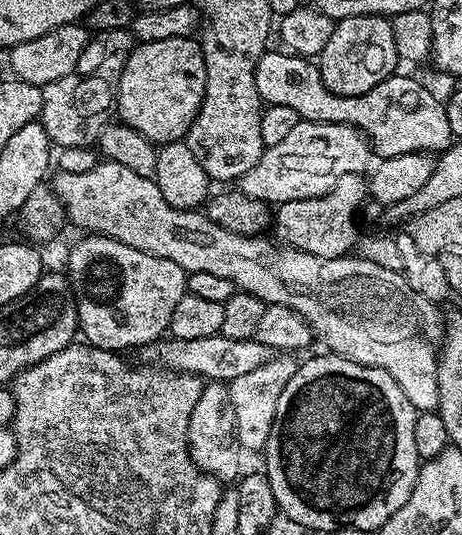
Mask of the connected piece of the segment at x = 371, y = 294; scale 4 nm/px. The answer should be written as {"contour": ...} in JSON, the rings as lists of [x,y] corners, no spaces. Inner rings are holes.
{"contour":[[[103,159],[85,174],[58,172],[55,177],[52,187],[64,206],[67,221],[83,228],[83,233],[107,236],[116,242],[124,242],[124,246],[144,250],[156,258],[168,258],[188,274],[204,271],[216,274],[217,278],[230,279],[235,289],[260,298],[266,305],[279,304],[293,308],[305,318],[311,333],[317,339],[319,336],[330,347],[327,349],[333,355],[392,374],[400,390],[408,394],[408,402],[412,402],[418,412],[432,412],[437,409],[436,370],[444,335],[444,316],[443,313],[438,313],[439,305],[419,294],[413,283],[407,277],[405,280],[394,266],[365,260],[361,254],[322,260],[319,256],[302,252],[299,248],[283,246],[273,239],[266,240],[265,235],[241,236],[232,230],[224,230],[224,226],[216,226],[216,222],[209,220],[201,211],[173,208],[168,202],[164,202],[164,194],[160,194],[160,186],[156,186],[153,178],[136,174],[128,170],[128,166],[120,166],[111,160]]]}

